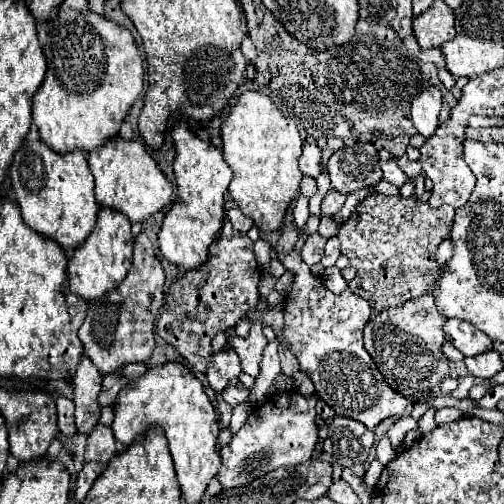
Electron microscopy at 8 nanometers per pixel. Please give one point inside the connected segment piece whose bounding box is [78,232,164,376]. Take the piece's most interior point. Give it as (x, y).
(119, 329)

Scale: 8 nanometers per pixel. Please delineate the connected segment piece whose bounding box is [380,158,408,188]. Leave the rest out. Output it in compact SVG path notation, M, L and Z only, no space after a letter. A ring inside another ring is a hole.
M390 158L386 162L380 162L380 166L382 166L382 172L384 172L384 178L390 184L394 184L396 188L402 188L408 182L408 176L400 170L400 166L398 166L398 162L394 158Z

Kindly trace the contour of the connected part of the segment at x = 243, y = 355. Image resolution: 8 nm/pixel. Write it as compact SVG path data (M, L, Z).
M254 322L250 328L250 334L246 338L232 338L230 346L238 352L240 362L242 362L242 372L250 376L260 374L260 360L262 360L262 350L266 346L266 336L262 334L262 322Z

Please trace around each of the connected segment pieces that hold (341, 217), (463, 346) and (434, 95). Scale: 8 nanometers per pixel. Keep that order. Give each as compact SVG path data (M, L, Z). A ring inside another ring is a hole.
M372 186L370 188L362 188L362 190L354 190L354 192L350 192L348 194L348 198L346 198L346 204L342 206L342 210L334 216L334 220L338 220L338 222L344 222L344 220L348 220L348 216L352 214L352 210L362 202L362 200L366 200L368 196L372 196L374 194L374 190L372 190Z
M450 318L444 326L444 334L446 340L452 342L464 356L478 356L482 352L492 350L492 340L466 320Z
M426 88L422 94L418 94L418 98L414 98L412 120L418 134L422 134L424 138L430 138L438 128L440 106L442 106L442 94L440 90L434 88Z

